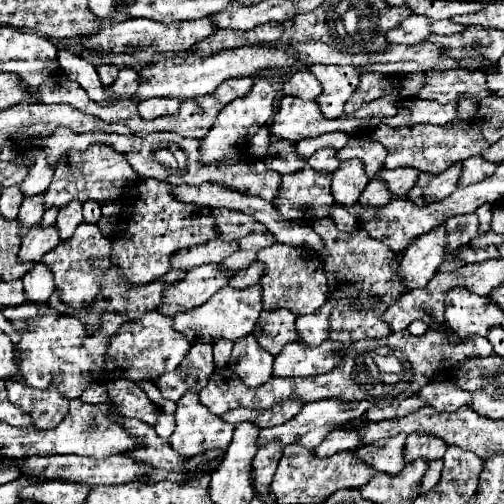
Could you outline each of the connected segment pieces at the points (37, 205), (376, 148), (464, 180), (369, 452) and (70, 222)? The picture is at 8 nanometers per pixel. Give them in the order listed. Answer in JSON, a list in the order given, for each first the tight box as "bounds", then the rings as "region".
[{"bounds":[18,194,44,234],"region":[[[34,194],[32,198],[24,198],[18,220],[22,224],[22,234],[26,234],[28,228],[40,224],[42,214],[44,214],[44,194]]]},{"bounds":[338,136,384,178],"region":[[[352,136],[348,140],[348,146],[344,146],[344,150],[338,150],[338,158],[340,160],[350,160],[350,158],[360,158],[366,166],[366,174],[372,178],[384,164],[384,146],[380,146],[374,138],[366,136]]]},{"bounds":[460,158,496,184],"region":[[[468,158],[468,162],[462,162],[462,174],[460,174],[460,184],[476,184],[482,182],[484,178],[492,176],[496,172],[496,162],[484,162],[484,158]]]},{"bounds":[354,434,406,474],"region":[[[398,434],[396,438],[386,438],[380,446],[380,442],[372,442],[368,446],[358,446],[354,452],[372,468],[378,472],[388,472],[388,474],[400,474],[400,470],[406,466],[404,462],[404,442],[406,434]]]},{"bounds":[56,202,82,240],"region":[[[70,202],[68,206],[64,206],[64,210],[58,212],[56,220],[60,240],[68,240],[80,222],[82,222],[82,202]]]}]

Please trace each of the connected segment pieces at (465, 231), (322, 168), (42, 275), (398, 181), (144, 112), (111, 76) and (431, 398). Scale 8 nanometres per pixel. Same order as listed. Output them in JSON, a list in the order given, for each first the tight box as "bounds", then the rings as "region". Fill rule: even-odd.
[{"bounds":[446,212,480,252],"region":[[[474,212],[472,214],[462,214],[462,216],[458,214],[458,216],[448,218],[446,228],[450,232],[448,252],[454,252],[456,248],[466,246],[474,236],[480,234],[480,222],[478,222],[478,216]]]},{"bounds":[308,146,340,172],"region":[[[324,146],[320,150],[316,150],[316,154],[312,154],[312,158],[308,158],[308,166],[312,166],[318,172],[334,172],[338,168],[340,160],[336,158],[336,150]]]},{"bounds":[22,262,54,302],"region":[[[38,262],[22,280],[28,302],[48,302],[54,290],[54,278],[52,272],[42,262]]]},{"bounds":[380,168,420,198],"region":[[[400,168],[400,170],[382,170],[380,178],[388,182],[390,192],[394,194],[394,198],[404,198],[408,194],[408,190],[416,184],[416,178],[420,176],[418,170],[408,170],[408,168]]]},{"bounds":[138,98,182,120],"region":[[[150,98],[144,102],[138,102],[138,112],[142,118],[152,120],[156,116],[164,116],[164,114],[174,114],[180,108],[182,100],[176,98]]]},{"bounds":[96,64,120,86],"region":[[[102,64],[102,66],[98,66],[96,70],[98,70],[98,76],[100,76],[100,80],[102,80],[104,86],[112,84],[112,82],[116,80],[118,72],[120,72],[120,68],[118,68],[118,66],[112,66],[112,64]]]},{"bounds":[418,378,472,412],"region":[[[452,378],[432,380],[424,390],[418,390],[418,396],[428,400],[428,404],[438,412],[454,412],[460,406],[468,406],[472,400],[472,394],[468,394],[468,390],[460,390]]]}]

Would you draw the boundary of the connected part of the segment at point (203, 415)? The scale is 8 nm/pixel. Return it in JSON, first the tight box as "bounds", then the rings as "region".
{"bounds":[170,390,234,456],"region":[[[188,390],[176,408],[176,430],[170,444],[176,452],[196,456],[212,448],[228,448],[234,426],[228,426],[220,416],[214,416],[198,400],[198,392]]]}

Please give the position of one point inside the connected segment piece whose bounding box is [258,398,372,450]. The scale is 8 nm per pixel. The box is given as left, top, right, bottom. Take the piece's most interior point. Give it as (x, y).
(316, 420)

